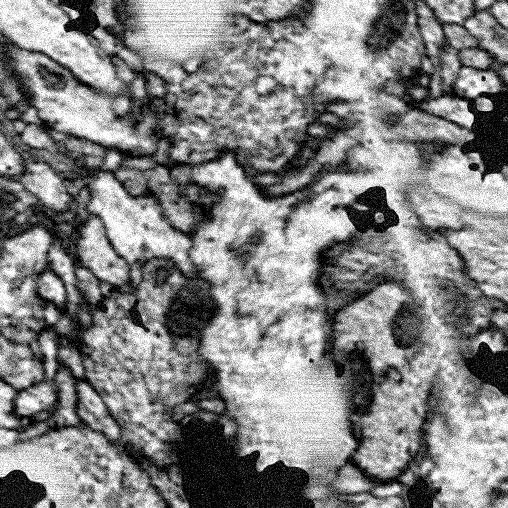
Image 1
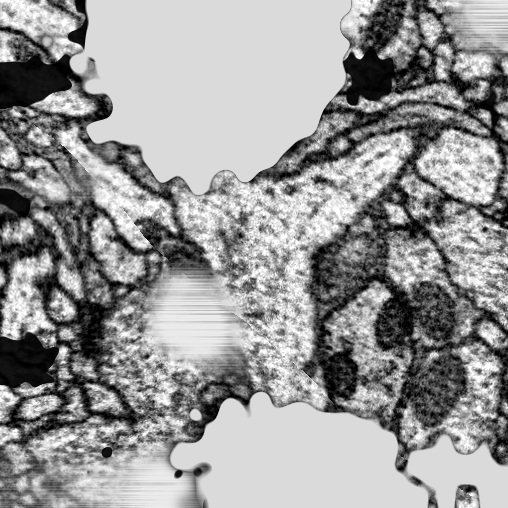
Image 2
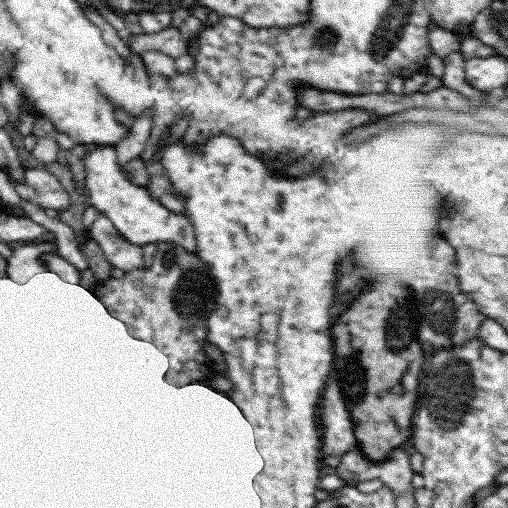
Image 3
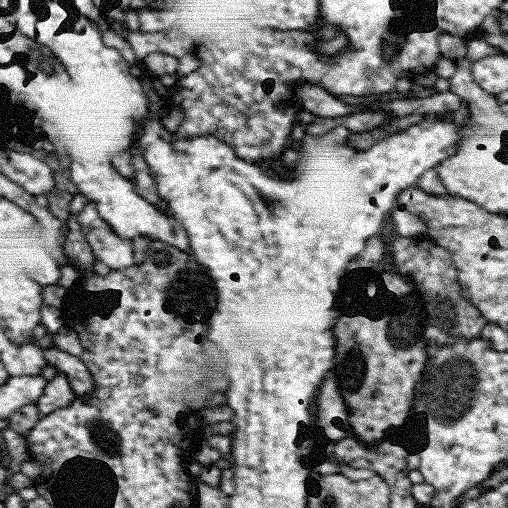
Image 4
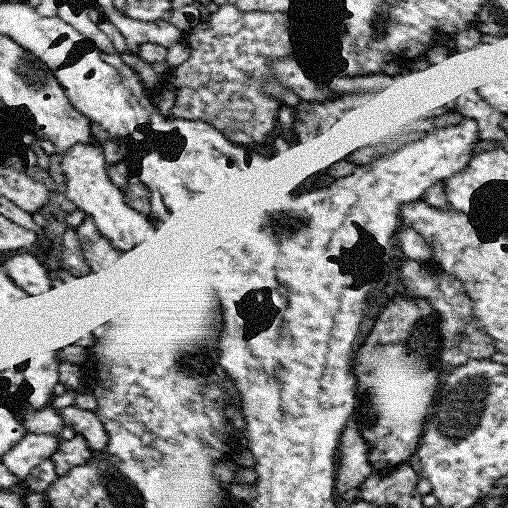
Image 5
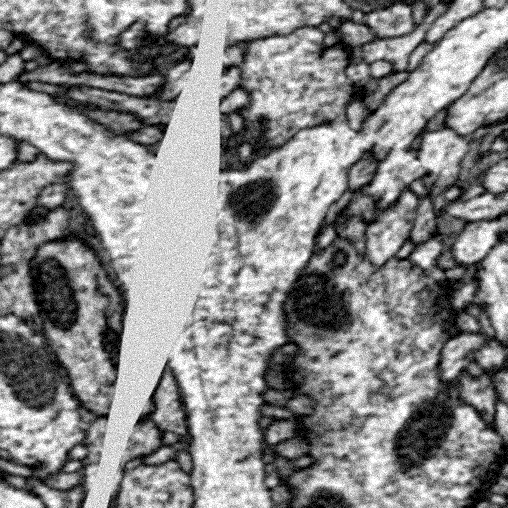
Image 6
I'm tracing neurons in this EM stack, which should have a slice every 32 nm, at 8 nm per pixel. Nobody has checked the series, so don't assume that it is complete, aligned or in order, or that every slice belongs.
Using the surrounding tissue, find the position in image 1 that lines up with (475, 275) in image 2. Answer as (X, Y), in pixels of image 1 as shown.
(486, 270)

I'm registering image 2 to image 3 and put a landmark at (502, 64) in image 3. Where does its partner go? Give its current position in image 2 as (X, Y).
(491, 55)

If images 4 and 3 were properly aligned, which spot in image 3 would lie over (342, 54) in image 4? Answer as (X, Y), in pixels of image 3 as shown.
(335, 50)

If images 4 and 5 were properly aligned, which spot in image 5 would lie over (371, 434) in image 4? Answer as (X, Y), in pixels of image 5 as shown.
(387, 469)

